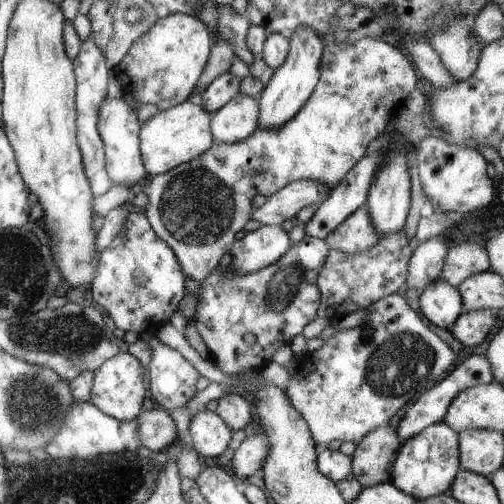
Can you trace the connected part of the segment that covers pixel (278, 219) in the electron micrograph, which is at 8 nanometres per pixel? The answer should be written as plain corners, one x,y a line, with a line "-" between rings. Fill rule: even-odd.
298,179
271,194
263,206
253,209
251,219
261,225
281,226
292,220
304,207
311,207
329,197
332,188
312,179
-
321,192
321,193
320,193

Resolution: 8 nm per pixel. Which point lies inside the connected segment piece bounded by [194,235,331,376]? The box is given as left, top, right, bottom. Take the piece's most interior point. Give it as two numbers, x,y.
275,303

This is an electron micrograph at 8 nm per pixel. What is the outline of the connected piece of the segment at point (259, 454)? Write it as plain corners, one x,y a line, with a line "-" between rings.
265,434
248,436
232,458
234,473
240,479
252,477
258,470
263,469
265,459
269,454
268,438

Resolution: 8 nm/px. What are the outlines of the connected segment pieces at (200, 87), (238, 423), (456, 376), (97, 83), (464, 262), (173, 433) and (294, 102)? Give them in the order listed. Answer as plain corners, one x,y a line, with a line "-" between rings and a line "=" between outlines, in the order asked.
224,41
214,42
207,65
204,66
204,70
200,73
191,96
199,98
201,92
210,84
210,81
229,70
234,57
236,57
235,50
232,48
231,43
=
229,390
219,398
216,412
233,432
244,430
254,417
246,396
234,390
=
471,354
466,360
462,360
444,380
438,381
435,386
432,386
430,390
424,392
424,394
408,408
396,431
401,443
404,444
409,439
412,439
416,434
423,432
424,428
427,428
431,424
443,421
448,407
463,390
474,385
487,385
492,382
495,382
495,378
486,355
=
90,38
81,44
81,50
73,60
73,67
77,80
75,96
77,141
83,156
85,173
91,184
91,191
95,197
99,197
114,186
107,173
105,144
97,127
99,106
104,97
107,96
109,69
106,66
101,48
98,48
=
460,239
451,243
441,278
457,287
472,274
490,270
491,262
485,246
473,239
=
164,409
142,411
136,420
138,438
142,446
154,452
178,446
180,433
168,411
=
297,25
296,30
288,34
288,56
278,68
274,69
269,83
258,96
260,107
258,129
282,126
306,104
314,92
321,75
323,48
326,46
319,34
320,32
310,25

